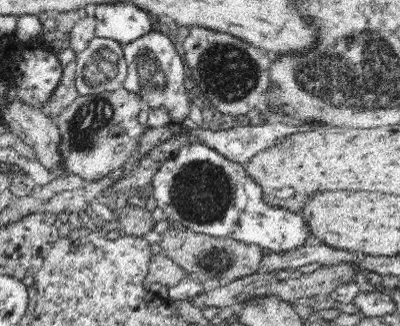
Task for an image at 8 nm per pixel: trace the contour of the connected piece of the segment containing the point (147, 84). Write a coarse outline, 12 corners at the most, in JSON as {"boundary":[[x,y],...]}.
{"boundary":[[156,30],[122,46],[123,88],[189,124],[185,65]]}

